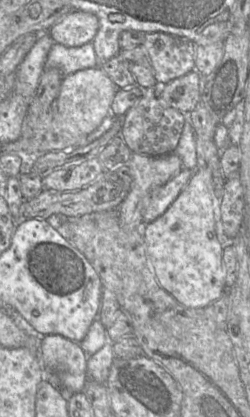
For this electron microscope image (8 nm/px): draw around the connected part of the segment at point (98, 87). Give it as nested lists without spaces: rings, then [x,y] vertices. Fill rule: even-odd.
[[[101,67],[81,70],[64,77],[59,95],[53,102],[52,111],[57,112],[63,121],[74,125],[81,133],[88,136],[111,113],[111,105],[117,91],[118,87]]]

